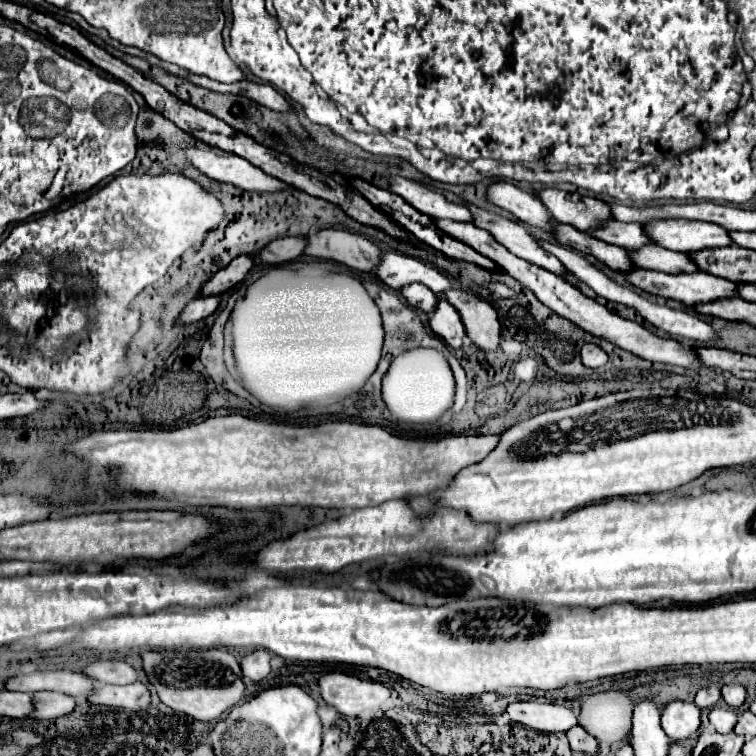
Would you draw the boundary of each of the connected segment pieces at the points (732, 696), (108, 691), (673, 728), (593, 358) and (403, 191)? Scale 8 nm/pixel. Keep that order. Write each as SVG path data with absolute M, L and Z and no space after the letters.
M731 684L731 686L723 686L721 688L723 700L731 706L731 708L739 708L745 702L745 688L739 684Z
M141 682L127 684L127 686L97 686L93 688L93 696L87 696L87 700L95 704L139 712L149 706L149 690Z
M671 702L661 716L661 726L671 742L685 742L699 730L699 724L695 702Z
M585 342L579 356L587 368L601 368L607 362L607 354L593 342Z
M395 176L391 182L391 192L399 194L413 208L417 208L419 212L423 212L431 218L449 218L449 220L457 220L457 222L471 222L473 220L465 206L449 202L439 192L433 192L415 180Z

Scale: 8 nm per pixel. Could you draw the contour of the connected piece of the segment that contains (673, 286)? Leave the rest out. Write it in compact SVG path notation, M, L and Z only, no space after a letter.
M635 270L635 272L619 272L625 280L653 296L679 300L683 304L697 304L709 302L715 298L729 298L737 296L735 282L711 276L707 272L693 272L693 274L665 274L655 270Z

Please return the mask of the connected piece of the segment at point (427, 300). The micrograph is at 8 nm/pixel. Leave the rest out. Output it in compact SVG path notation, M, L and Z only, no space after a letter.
M409 284L407 288L399 288L399 294L415 308L423 312L431 312L437 304L437 296L425 284Z

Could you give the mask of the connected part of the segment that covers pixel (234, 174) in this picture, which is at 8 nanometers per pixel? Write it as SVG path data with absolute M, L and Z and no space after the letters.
M187 150L187 158L209 178L215 178L219 182L235 184L243 190L257 190L257 192L277 192L281 188L289 188L289 184L279 182L273 176L267 176L261 168L251 166L247 160L231 154L215 154L211 150Z

